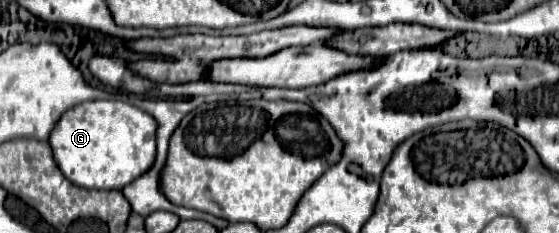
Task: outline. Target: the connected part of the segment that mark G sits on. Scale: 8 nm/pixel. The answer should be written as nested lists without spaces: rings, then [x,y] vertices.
[[[92,100],[66,110],[48,136],[52,156],[62,174],[76,186],[122,190],[154,162],[154,120],[120,100]]]

